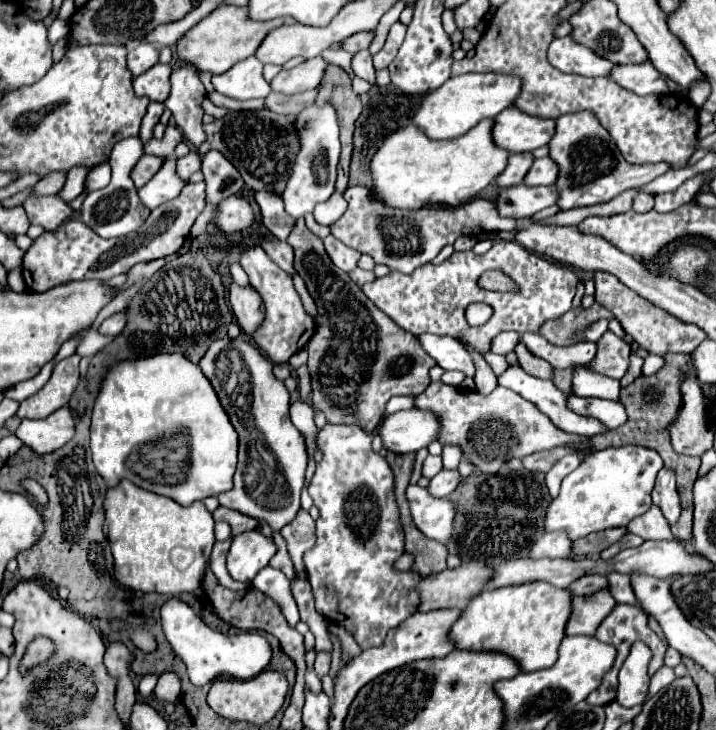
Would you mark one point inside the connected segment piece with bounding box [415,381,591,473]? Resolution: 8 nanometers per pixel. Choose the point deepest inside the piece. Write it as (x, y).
(492, 428)

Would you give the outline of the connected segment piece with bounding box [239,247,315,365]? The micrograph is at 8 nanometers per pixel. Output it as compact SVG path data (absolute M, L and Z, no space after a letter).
M247 247L239 251L239 263L245 269L245 273L249 275L251 285L255 287L255 291L261 295L263 303L265 303L265 321L263 325L255 331L253 341L257 345L257 349L271 359L273 363L287 363L291 355L295 355L297 351L301 351L307 341L313 337L315 333L315 319L305 311L291 277L287 277L287 273L283 273L283 269L279 269L261 247Z

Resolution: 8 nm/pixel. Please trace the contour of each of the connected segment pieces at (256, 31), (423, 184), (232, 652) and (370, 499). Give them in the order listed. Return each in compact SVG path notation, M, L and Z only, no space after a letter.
M219 5L215 11L209 13L203 21L199 21L195 27L191 27L179 41L177 41L177 57L181 63L187 63L195 67L199 73L207 71L211 75L225 73L231 69L237 61L247 59L249 55L255 53L259 47L259 41L263 41L265 33L281 27L285 23L291 23L293 19L289 17L277 17L271 21L251 21L247 17L245 7L229 7L229 5Z
M483 119L465 135L447 141L431 141L423 137L415 125L409 125L389 135L371 157L369 197L393 209L417 211L437 205L457 207L471 201L481 189L493 183L507 167L507 157L509 153L491 145L491 119Z
M169 599L163 605L161 623L163 623L163 633L171 635L173 651L195 651L195 667L203 669L203 675L207 675L207 683L211 683L217 677L251 679L259 675L271 659L271 647L263 635L259 633L223 635L219 631L213 631L203 623L199 615L195 615L195 611L187 603L179 599Z
M327 423L323 429L319 429L319 435L317 435L317 447L319 451L323 453L323 459L317 463L317 469L315 469L315 475L311 479L311 487L309 487L309 495L315 503L315 507L319 509L321 517L317 519L317 545L305 553L303 561L305 561L305 573L307 573L307 579L313 587L313 593L315 593L315 605L319 609L321 615L325 615L327 619L343 625L353 637L355 641L359 643L361 649L367 649L367 647L375 647L375 645L381 645L383 643L383 637L387 635L387 629L399 625L403 619L407 619L409 615L415 613L415 605L419 601L419 595L415 593L415 585L423 579L419 573L415 571L395 571L393 569L393 563L395 559L399 559L403 555L403 541L405 541L405 535L403 535L403 529L401 529L401 523L399 523L399 511L397 511L397 505L395 505L395 497L393 497L393 477L391 477L391 467L387 465L385 457L381 457L379 453L373 453L371 451L371 437L359 429L357 425L333 425L333 423Z

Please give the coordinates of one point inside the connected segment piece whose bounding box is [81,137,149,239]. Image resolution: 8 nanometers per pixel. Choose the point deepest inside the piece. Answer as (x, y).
(114, 211)

